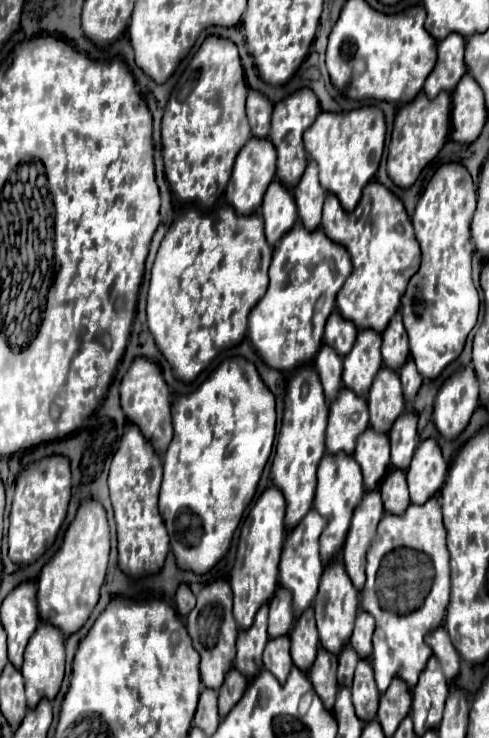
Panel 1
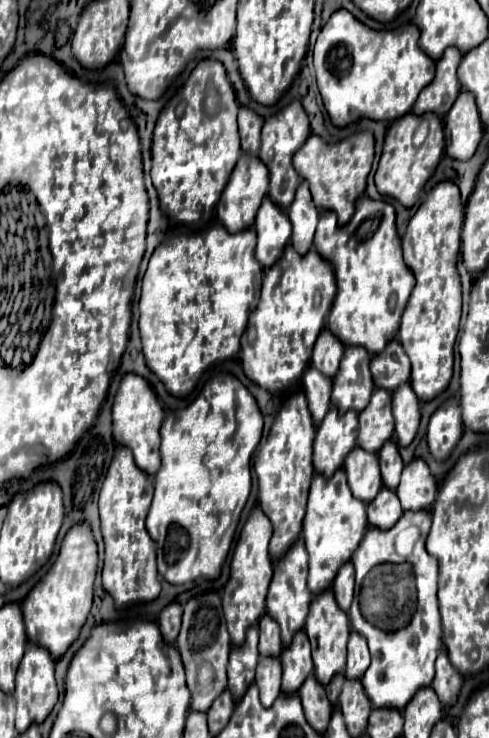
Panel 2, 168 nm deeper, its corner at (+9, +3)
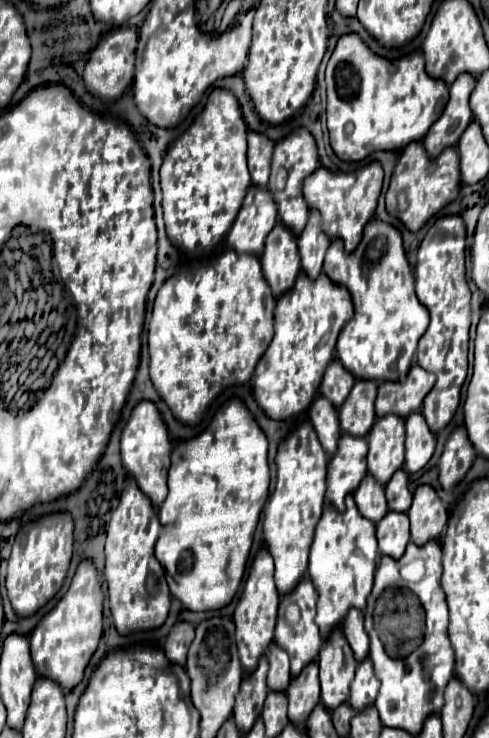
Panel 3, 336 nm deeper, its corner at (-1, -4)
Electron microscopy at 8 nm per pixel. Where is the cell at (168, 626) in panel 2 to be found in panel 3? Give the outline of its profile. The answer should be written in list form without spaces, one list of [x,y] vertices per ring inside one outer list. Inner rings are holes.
[[[176,622],[164,644],[164,652],[166,652],[168,660],[184,666],[190,640],[194,640],[194,626],[188,622]]]

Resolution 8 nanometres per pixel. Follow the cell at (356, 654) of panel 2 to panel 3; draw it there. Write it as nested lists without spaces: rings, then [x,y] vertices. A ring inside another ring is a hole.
[[[364,658],[358,668],[356,668],[356,678],[350,686],[352,690],[352,698],[350,698],[350,706],[354,710],[358,708],[366,708],[366,704],[372,704],[376,700],[380,688],[380,680],[374,674],[374,664],[370,658]]]

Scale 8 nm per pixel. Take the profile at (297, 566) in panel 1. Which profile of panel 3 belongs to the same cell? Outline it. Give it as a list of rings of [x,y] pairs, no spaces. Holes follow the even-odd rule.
[[[304,576],[298,582],[298,586],[290,594],[284,594],[282,600],[280,600],[274,642],[282,644],[282,648],[286,648],[286,652],[290,656],[290,672],[292,672],[292,676],[298,676],[298,672],[310,660],[316,660],[318,650],[322,646],[322,636],[320,636],[318,626],[316,626],[316,600],[318,600],[318,592],[316,592],[316,588],[314,588],[314,584],[312,584],[312,580],[308,576]]]

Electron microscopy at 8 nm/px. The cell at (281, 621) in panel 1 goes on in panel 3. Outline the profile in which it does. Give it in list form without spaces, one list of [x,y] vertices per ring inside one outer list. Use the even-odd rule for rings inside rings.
[[[276,642],[270,644],[268,652],[268,662],[270,662],[270,670],[268,670],[268,688],[270,690],[280,690],[284,692],[288,688],[290,682],[290,660],[288,660],[288,652],[284,648],[280,648]]]

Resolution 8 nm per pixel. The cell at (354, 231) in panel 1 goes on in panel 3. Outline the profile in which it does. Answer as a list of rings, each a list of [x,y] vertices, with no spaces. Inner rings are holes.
[[[378,218],[370,220],[364,228],[362,242],[356,246],[354,252],[348,252],[348,254],[346,254],[340,238],[332,240],[332,244],[326,252],[324,272],[330,276],[332,282],[346,286],[352,296],[352,302],[354,302],[354,316],[342,328],[342,332],[338,336],[338,344],[336,344],[336,356],[344,364],[344,368],[350,370],[356,378],[398,380],[400,376],[404,376],[412,364],[416,344],[428,328],[428,310],[414,292],[414,274],[406,260],[406,252],[402,246],[402,234],[398,232],[398,228],[394,228],[392,224],[386,224]]]

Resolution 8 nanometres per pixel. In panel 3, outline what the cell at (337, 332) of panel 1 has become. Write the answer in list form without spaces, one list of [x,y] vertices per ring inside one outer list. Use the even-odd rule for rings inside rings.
[[[334,358],[324,372],[324,378],[320,384],[320,394],[324,394],[338,408],[350,394],[352,386],[354,386],[352,372],[346,372],[346,368],[342,368],[342,364],[338,364],[338,358]]]

